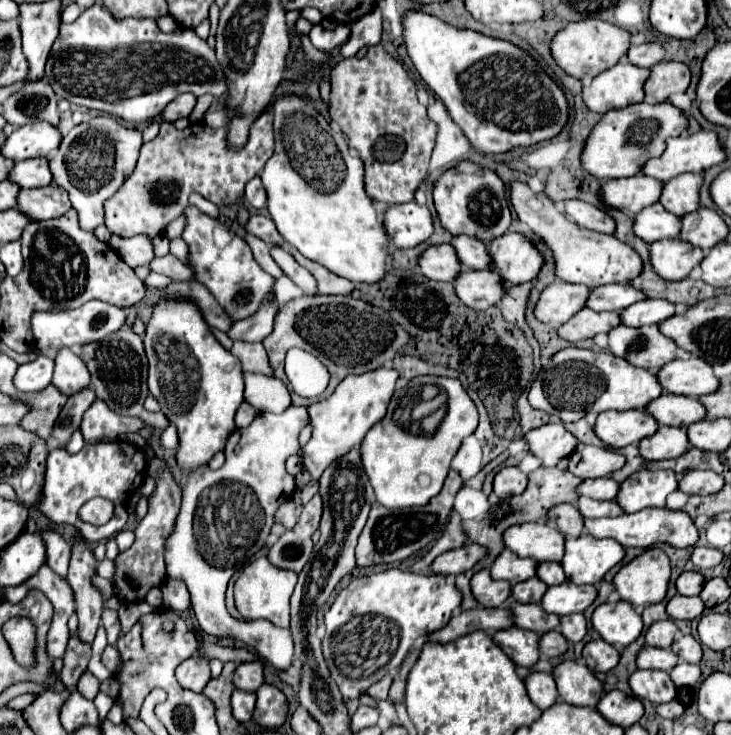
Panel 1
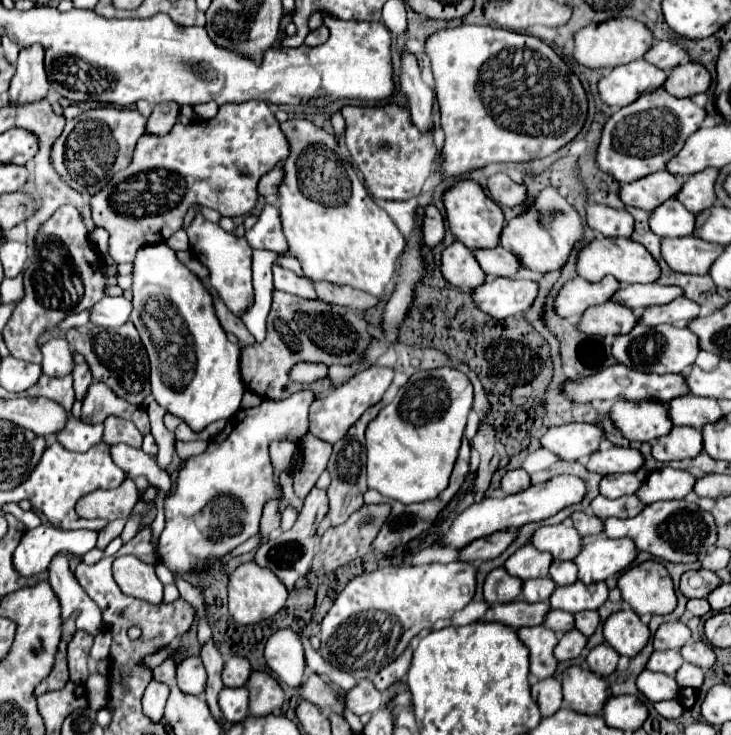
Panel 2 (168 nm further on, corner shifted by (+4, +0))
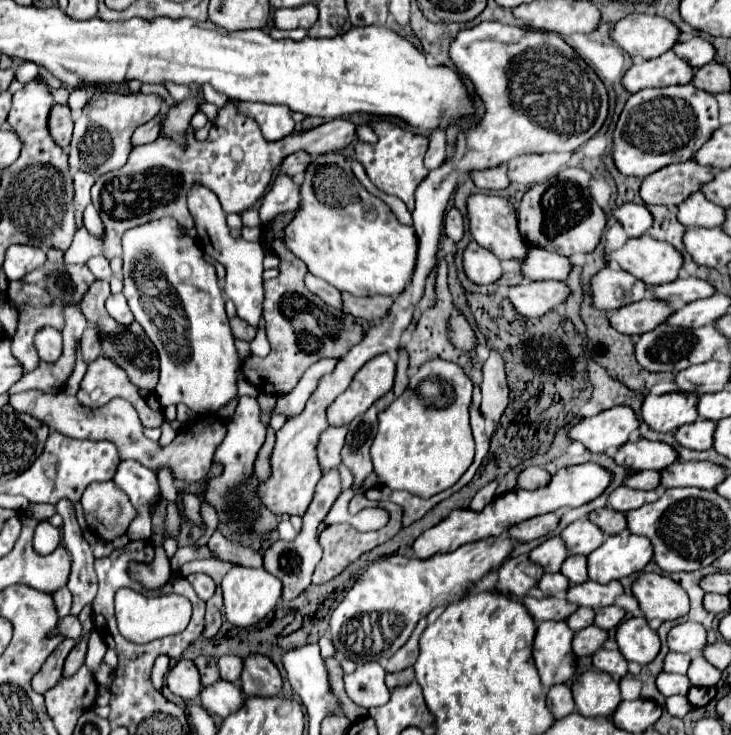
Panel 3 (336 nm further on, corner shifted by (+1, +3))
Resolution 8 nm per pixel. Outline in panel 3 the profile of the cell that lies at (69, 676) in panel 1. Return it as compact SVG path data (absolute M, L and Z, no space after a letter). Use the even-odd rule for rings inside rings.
M65 638L55 650L53 654L47 658L47 662L41 666L41 670L33 676L33 688L39 694L45 694L49 688L53 688L59 680L61 680L61 670L63 670L63 662L69 654L69 650L73 648L73 640Z

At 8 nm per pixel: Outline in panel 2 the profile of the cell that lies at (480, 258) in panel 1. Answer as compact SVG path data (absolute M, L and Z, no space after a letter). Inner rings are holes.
M500 245L494 249L478 249L472 253L486 275L510 277L520 269L520 261L510 251L504 251L504 247Z

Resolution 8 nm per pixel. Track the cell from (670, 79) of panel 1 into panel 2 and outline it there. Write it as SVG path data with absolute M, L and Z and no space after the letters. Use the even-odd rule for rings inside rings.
M690 61L676 65L662 85L666 93L676 97L690 97L696 93L704 93L708 87L710 87L710 73L702 65Z

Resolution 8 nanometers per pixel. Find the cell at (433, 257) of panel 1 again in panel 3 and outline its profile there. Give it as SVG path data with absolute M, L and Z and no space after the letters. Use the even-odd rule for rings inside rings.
M475 240L467 246L463 254L463 266L467 270L467 276L475 284L493 284L501 278L503 268L495 254L491 254L487 248L481 248L475 244Z

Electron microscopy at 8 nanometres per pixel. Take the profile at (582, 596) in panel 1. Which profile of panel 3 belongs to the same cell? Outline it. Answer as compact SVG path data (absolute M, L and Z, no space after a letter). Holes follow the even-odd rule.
M587 580L583 584L569 586L567 600L579 606L587 606L587 608L603 608L603 606L611 606L615 598L621 594L623 594L623 586L619 580L609 582L609 584Z

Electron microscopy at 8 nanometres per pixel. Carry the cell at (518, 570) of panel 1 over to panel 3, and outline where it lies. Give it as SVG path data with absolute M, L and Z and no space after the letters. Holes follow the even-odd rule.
M555 536L555 538L545 540L535 550L531 550L529 556L537 564L541 564L545 568L545 572L559 572L561 570L561 564L567 560L569 552L567 552L565 542L559 536Z

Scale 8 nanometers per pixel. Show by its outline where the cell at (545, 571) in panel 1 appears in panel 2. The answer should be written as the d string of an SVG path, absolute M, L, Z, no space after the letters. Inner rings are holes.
M552 561L550 579L556 585L568 585L576 581L576 565L572 561Z

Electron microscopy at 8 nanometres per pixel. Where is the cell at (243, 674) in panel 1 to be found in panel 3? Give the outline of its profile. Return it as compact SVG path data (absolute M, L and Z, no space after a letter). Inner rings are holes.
M221 656L217 662L219 662L221 680L239 682L239 676L241 676L241 670L243 670L243 660L239 656Z

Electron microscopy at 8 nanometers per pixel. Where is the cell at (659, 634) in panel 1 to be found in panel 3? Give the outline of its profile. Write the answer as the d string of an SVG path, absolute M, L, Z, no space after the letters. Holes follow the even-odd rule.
M683 622L671 628L667 636L667 644L671 652L695 652L701 654L707 644L707 632L701 624Z

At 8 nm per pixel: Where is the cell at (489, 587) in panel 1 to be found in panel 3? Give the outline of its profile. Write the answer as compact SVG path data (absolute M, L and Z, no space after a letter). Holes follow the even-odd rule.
M521 554L521 556L515 556L515 558L507 560L507 564L503 564L499 568L497 590L499 592L509 592L517 598L523 598L527 594L527 590L537 584L537 578L529 578L525 574L527 564L529 564L527 554Z

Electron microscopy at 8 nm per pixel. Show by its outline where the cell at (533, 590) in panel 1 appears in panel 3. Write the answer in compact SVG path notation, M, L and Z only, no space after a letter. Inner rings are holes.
M561 572L557 574L543 574L543 578L537 584L545 596L563 596L569 588L569 580L567 576L563 576Z

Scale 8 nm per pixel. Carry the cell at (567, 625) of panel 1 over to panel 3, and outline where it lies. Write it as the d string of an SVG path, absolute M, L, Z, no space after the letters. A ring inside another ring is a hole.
M607 606L607 608L601 608L597 610L595 614L595 624L603 630L611 630L615 628L621 620L625 618L625 610L621 606Z

